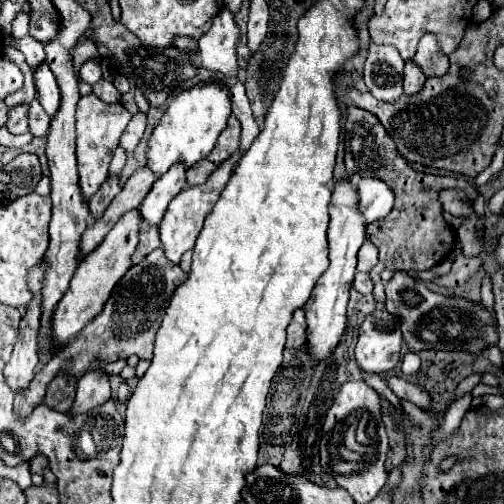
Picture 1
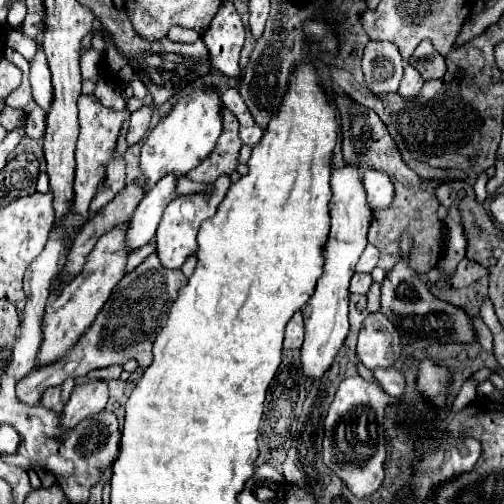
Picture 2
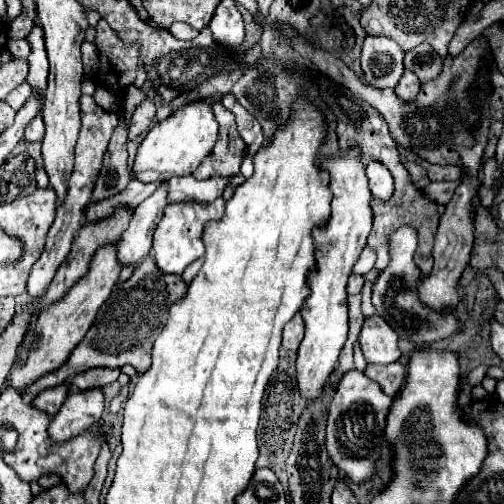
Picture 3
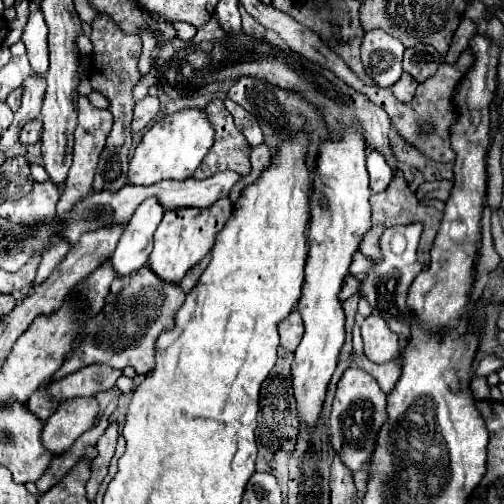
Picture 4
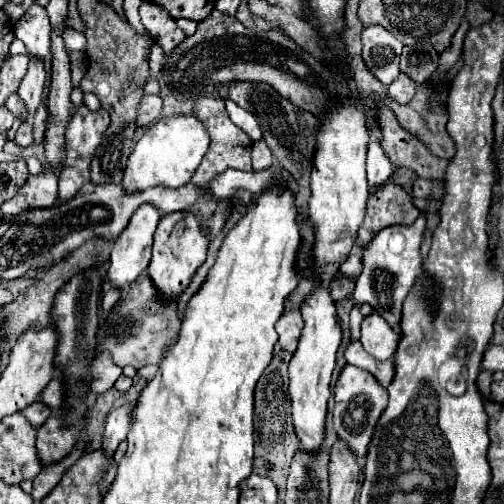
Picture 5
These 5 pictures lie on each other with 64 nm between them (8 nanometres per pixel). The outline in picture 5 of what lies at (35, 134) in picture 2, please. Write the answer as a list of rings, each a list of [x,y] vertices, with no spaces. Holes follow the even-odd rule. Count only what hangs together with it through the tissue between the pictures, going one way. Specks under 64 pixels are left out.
[[[26,120],[16,132],[16,144],[24,148],[24,146],[30,146],[32,142],[34,142],[34,126],[30,120]]]

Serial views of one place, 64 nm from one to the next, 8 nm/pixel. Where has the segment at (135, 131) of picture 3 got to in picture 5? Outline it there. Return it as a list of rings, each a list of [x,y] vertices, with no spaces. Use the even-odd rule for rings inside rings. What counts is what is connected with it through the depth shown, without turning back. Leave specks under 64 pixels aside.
[[[144,94],[138,108],[138,126],[150,126],[154,120],[158,120],[162,114],[162,98],[160,96],[148,96]]]

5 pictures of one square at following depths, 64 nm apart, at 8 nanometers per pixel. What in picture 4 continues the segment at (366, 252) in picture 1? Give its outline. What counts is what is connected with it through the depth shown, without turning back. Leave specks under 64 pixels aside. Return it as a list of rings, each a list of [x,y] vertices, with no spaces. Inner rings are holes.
[[[356,252],[350,264],[350,274],[366,274],[370,268],[372,268],[372,260],[366,258],[362,252]]]

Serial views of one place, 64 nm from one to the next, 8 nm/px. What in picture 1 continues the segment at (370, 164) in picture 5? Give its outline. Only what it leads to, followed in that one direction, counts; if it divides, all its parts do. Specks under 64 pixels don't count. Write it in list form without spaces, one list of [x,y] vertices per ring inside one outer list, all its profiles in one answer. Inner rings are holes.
[[[362,178],[358,184],[358,208],[366,226],[370,226],[390,214],[394,208],[394,194],[382,180]]]

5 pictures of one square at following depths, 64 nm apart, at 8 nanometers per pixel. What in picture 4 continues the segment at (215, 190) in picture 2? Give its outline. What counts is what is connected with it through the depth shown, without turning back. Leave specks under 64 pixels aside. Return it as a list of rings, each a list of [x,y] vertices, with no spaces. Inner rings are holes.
[[[228,198],[218,200],[210,208],[176,208],[176,212],[166,212],[160,226],[154,232],[150,268],[168,282],[180,282],[182,276],[210,252],[214,236],[230,218],[230,212],[232,202]]]

